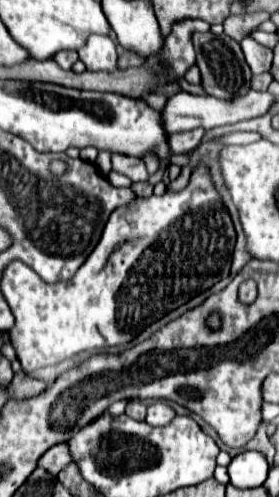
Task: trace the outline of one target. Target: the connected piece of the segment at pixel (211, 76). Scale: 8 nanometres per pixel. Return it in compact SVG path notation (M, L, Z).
M196 34L194 36L194 48L196 48L196 66L200 68L202 74L202 88L206 94L222 98L222 100L232 100L238 96L244 96L248 92L248 84L252 80L252 72L250 66L244 60L242 48L236 40L232 40L226 34Z

